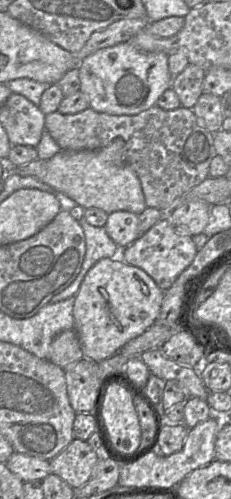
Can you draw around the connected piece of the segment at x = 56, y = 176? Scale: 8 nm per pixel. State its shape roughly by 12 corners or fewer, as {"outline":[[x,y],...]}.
{"outline":[[118,137],[61,150],[36,178],[84,209],[147,206]]}

